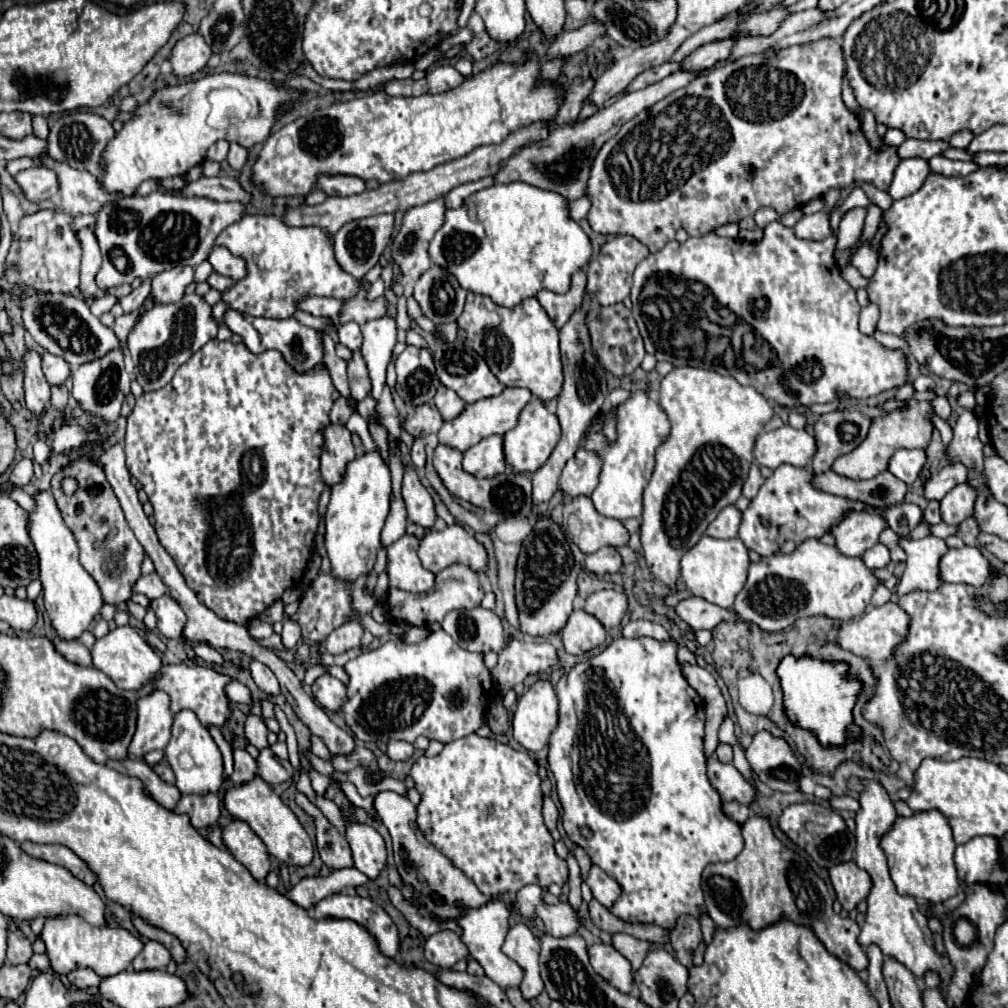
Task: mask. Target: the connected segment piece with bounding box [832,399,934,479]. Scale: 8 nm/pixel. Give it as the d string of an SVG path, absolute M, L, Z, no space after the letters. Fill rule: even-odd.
M908 399L904 401L902 409L894 409L878 419L872 419L872 433L866 435L864 443L860 443L860 447L856 447L854 451L850 451L848 455L842 455L840 459L834 461L832 471L836 471L838 475L850 477L850 479L872 479L878 473L888 469L888 461L890 457L898 451L898 449L926 449L934 431L934 425L930 421L930 413L932 413L932 401L916 401L916 399Z

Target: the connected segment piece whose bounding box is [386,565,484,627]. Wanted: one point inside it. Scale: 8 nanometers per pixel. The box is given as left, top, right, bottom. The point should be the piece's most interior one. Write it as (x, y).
(457, 587)

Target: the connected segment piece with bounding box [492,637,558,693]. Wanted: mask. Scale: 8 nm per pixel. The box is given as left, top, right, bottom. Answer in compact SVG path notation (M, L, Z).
M510 637L504 651L498 655L498 665L492 669L492 679L500 691L510 691L524 681L526 675L546 671L558 661L556 649L550 643L518 641Z

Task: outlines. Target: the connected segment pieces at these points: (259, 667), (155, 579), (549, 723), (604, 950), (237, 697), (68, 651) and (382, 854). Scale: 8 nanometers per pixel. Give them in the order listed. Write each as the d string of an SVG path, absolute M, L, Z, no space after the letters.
M252 661L252 663L250 663L250 671L252 671L252 677L254 677L256 685L258 685L264 693L268 693L268 695L272 695L272 697L280 695L278 679L276 679L276 675L274 675L268 667L264 667L264 665L258 663L258 661Z
M150 573L150 575L144 575L144 577L140 577L140 579L136 581L134 591L146 595L146 597L152 601L152 599L164 595L164 593L166 593L166 587L164 587L162 579L160 579L156 573Z
M548 679L536 681L520 699L512 719L514 739L528 751L540 751L558 725L558 697Z
M598 943L588 949L590 965L598 975L602 975L616 989L630 993L632 989L632 967L630 961L624 959L612 945Z
M232 681L226 687L226 695L234 701L234 703L242 703L242 705L252 705L252 695L250 689L246 685L242 685L240 681Z
M86 631L82 633L82 637L74 639L74 641L62 641L62 639L54 639L54 645L56 649L70 661L70 663L76 663L76 665L82 665L82 667L90 667L92 665L92 643L96 641L96 637Z
M352 823L346 829L346 839L352 847L354 867L368 879L376 879L386 867L386 845L382 835L370 825Z

